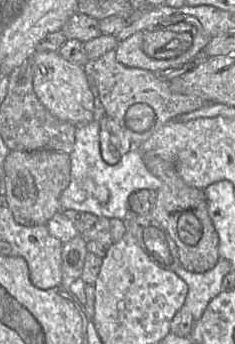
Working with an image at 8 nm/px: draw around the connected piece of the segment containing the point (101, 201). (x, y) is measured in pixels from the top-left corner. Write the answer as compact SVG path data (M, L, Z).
M90 77L89 87L94 96L94 118L87 125L76 128L74 150L70 154L71 181L60 195L60 209L62 212L73 209L92 213L98 218L124 220L131 213L129 196L141 189L157 191L162 182L147 169L142 152L138 148L132 148L116 165L109 165L103 160L100 146L100 120L106 113L98 89Z

